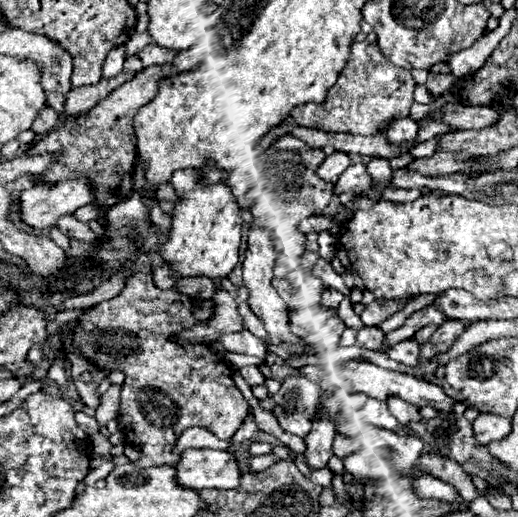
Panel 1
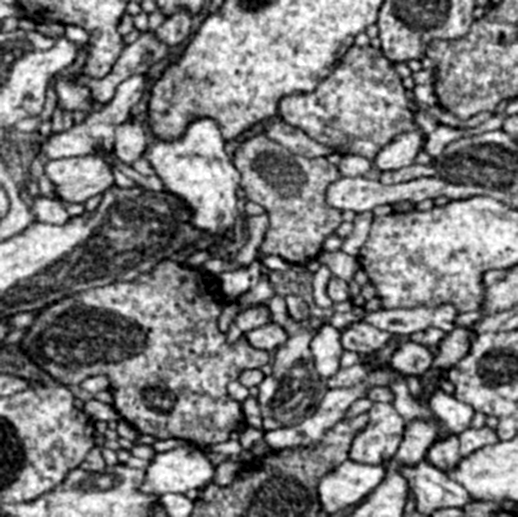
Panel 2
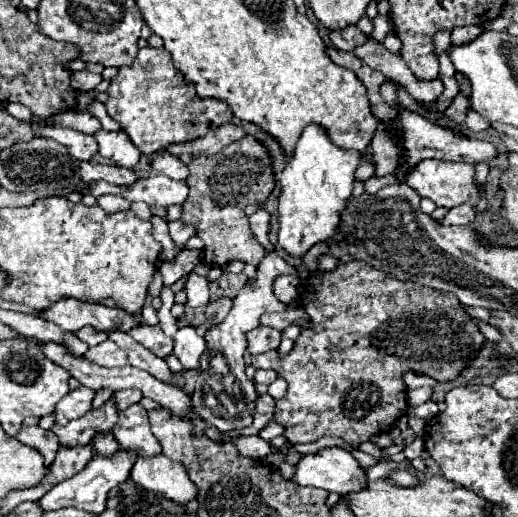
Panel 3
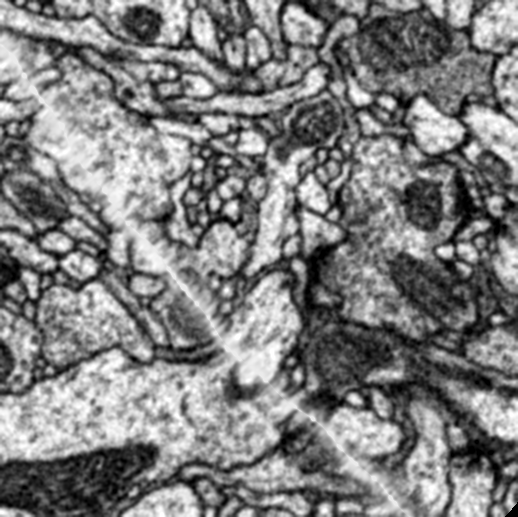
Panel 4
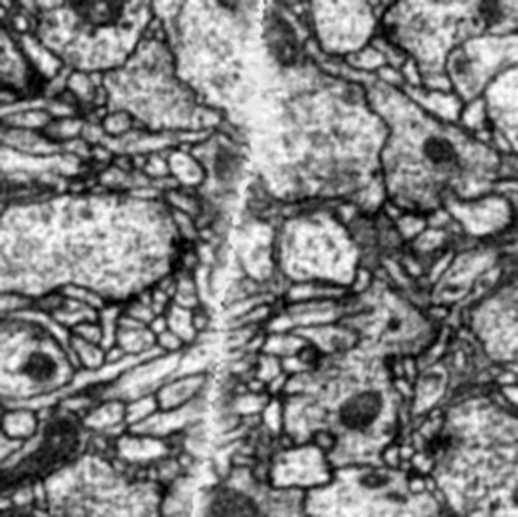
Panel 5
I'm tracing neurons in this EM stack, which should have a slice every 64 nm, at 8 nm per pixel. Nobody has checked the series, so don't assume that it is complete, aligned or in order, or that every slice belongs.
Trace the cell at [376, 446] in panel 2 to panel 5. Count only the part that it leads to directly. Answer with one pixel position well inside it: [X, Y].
[136, 411]

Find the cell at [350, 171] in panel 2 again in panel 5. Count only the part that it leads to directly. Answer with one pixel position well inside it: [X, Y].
[188, 172]

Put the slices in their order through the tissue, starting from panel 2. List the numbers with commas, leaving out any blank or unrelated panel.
2, 3, 4, 1, 5

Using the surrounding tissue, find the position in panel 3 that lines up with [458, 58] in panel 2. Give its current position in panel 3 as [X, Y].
[59, 58]

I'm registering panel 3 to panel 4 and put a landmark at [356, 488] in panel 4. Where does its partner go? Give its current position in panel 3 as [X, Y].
[469, 138]

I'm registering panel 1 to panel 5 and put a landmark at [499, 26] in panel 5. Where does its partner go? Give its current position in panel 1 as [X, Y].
[19, 24]

